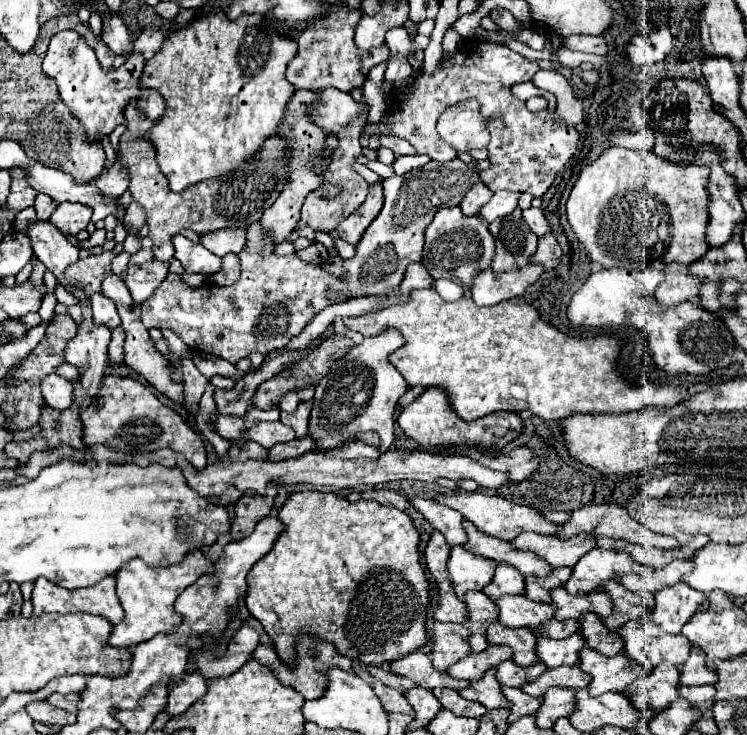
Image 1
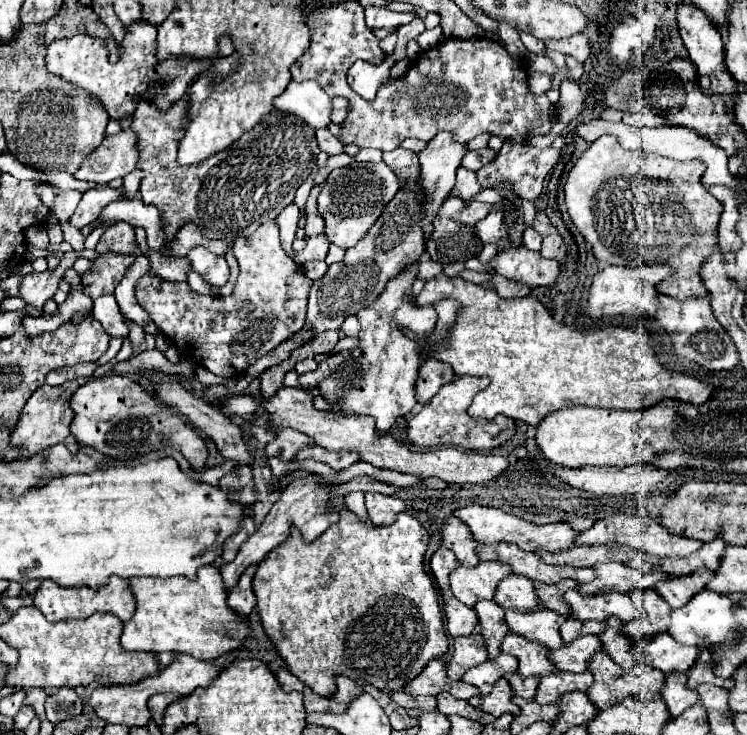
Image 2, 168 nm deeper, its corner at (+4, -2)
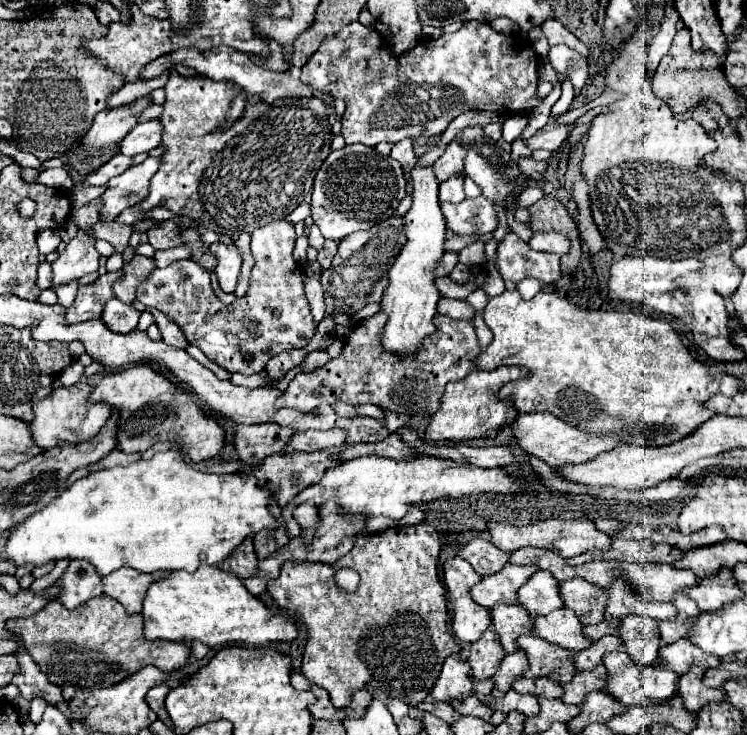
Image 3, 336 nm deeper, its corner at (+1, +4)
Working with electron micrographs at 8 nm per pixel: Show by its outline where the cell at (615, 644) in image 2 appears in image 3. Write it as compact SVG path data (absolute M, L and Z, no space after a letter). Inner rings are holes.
M631 614L621 620L619 636L623 640L627 654L635 664L641 664L641 666L657 664L657 652L661 646L657 620Z

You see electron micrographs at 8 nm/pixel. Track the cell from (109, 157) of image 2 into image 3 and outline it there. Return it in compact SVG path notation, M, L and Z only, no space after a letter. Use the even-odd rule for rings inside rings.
M147 120L147 122L139 122L123 138L117 154L135 156L139 152L149 152L159 144L161 144L161 122L159 120Z

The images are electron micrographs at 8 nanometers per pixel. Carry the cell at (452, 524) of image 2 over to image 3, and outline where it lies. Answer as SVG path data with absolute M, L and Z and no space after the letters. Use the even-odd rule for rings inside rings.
M473 538L467 546L459 550L459 556L465 558L473 566L473 570L477 570L477 574L491 576L497 574L509 562L511 554L499 550L485 538Z

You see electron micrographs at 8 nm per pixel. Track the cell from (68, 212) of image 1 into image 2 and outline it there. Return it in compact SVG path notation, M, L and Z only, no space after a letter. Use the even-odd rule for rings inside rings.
M94 188L94 190L84 192L74 216L70 218L70 224L76 228L88 226L102 212L102 208L108 202L118 200L118 198L124 198L124 190L112 190L112 188L100 188L98 190L98 188Z

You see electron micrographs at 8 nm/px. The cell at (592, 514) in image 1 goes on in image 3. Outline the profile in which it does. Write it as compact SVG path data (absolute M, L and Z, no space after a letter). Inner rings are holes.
M709 526L709 528L701 530L701 532L691 534L689 540L691 540L691 542L697 542L699 546L713 546L713 544L717 544L717 542L727 540L727 534L723 532L721 526Z

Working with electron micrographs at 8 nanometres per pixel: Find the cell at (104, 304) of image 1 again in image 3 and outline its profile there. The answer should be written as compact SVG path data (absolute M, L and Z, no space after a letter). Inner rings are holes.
M113 298L113 300L109 300L109 302L105 304L103 322L105 322L113 332L127 334L127 332L133 332L133 330L137 328L139 316L141 316L141 312L137 312L135 306L123 304L121 300Z

